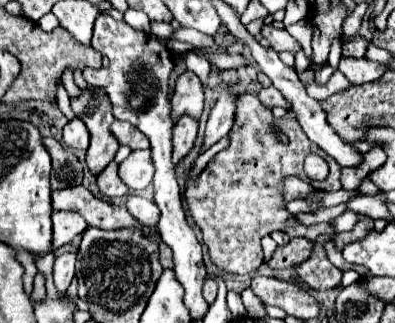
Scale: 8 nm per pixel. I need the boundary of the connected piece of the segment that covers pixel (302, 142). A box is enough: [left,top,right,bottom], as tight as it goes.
[186,93,340,275]

